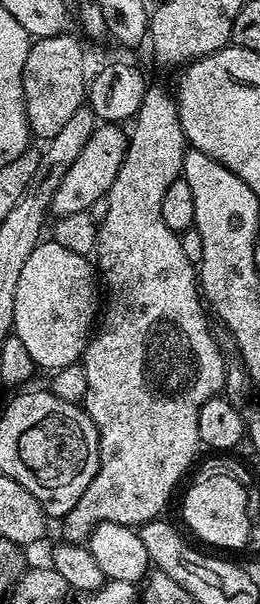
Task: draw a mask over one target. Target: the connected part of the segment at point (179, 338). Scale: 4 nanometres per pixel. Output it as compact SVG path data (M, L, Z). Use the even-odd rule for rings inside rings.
M147 88L144 99L140 103L138 113L132 118L132 125L128 133L126 142L126 154L124 163L120 163L120 171L116 171L116 183L112 183L110 192L104 198L106 205L106 214L103 215L102 221L98 225L98 243L96 246L96 269L100 274L100 281L106 284L106 314L101 314L100 325L102 321L102 330L95 332L90 337L83 350L80 364L84 367L84 376L88 379L88 391L84 408L87 415L92 419L92 423L98 428L98 470L88 483L88 491L80 495L80 503L68 511L66 517L61 518L62 533L67 542L82 543L90 536L90 532L100 523L120 523L137 527L143 525L145 521L155 520L158 513L170 501L170 496L174 493L174 488L178 485L178 480L185 475L190 469L190 464L194 461L194 456L200 450L198 440L198 416L200 407L208 403L208 399L219 396L226 388L226 366L227 358L222 358L222 351L218 347L218 341L209 333L211 318L208 316L207 306L200 296L200 282L196 276L195 266L190 264L188 258L184 255L182 238L179 234L173 233L164 223L164 215L160 215L160 202L164 200L164 191L172 187L174 181L179 180L182 175L182 164L188 152L188 142L184 135L184 127L180 127L180 115L178 114L178 102L175 94L166 89Z

